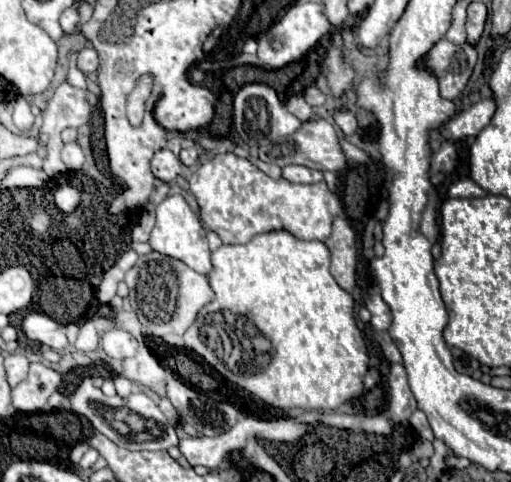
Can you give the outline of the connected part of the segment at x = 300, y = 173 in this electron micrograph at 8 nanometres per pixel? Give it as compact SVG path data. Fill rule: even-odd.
M301 165L283 167L283 177L291 183L319 183L319 181L323 181L321 171L313 171L309 167L301 167Z

